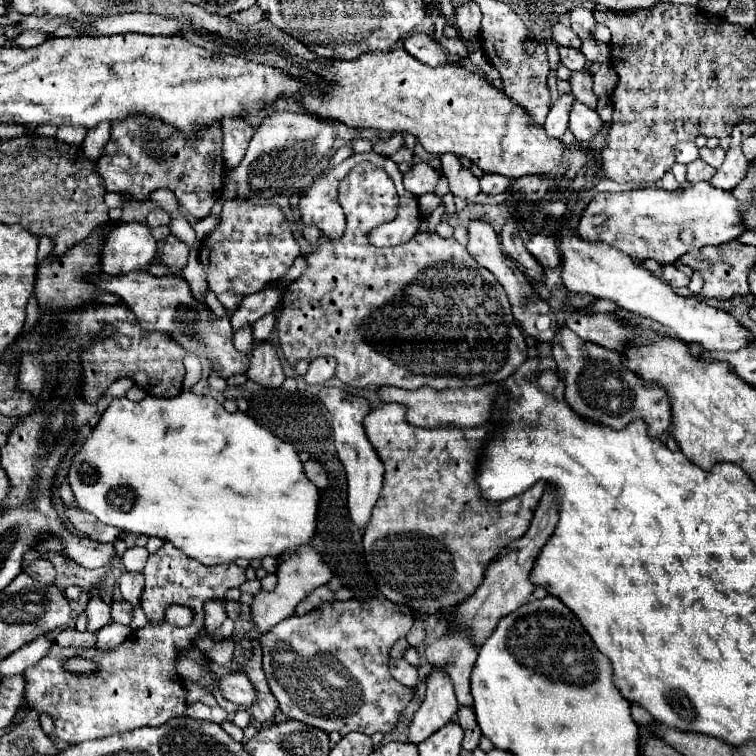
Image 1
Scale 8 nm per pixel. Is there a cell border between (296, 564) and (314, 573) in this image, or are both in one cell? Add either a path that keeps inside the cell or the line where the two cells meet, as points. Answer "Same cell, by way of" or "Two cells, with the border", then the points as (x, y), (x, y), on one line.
Same cell, by way of (307, 566)

